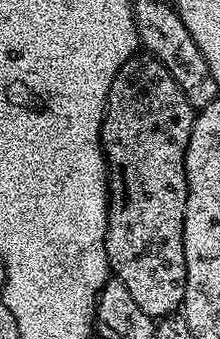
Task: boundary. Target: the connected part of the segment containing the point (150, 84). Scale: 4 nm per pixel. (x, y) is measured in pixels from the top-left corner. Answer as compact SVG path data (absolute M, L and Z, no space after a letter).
M135 54L123 62L111 82L105 117L101 123L101 148L105 151L105 171L109 185L109 221L105 235L109 270L119 282L123 282L123 286L127 286L139 310L154 318L172 316L185 303L185 155L194 115L191 102L187 102L183 90L179 90L167 66L148 54Z

